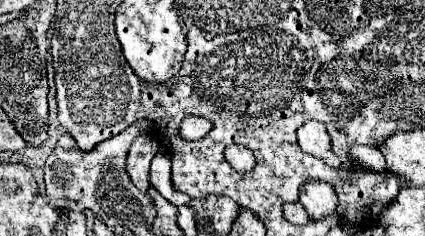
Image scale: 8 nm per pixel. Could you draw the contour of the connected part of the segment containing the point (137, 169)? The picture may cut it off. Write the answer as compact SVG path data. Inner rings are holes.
M139 136L139 138L135 138L135 142L129 148L127 172L133 180L133 184L141 192L147 192L147 188L149 188L149 164L151 164L153 156L157 154L157 150L159 150L159 144L153 136Z

